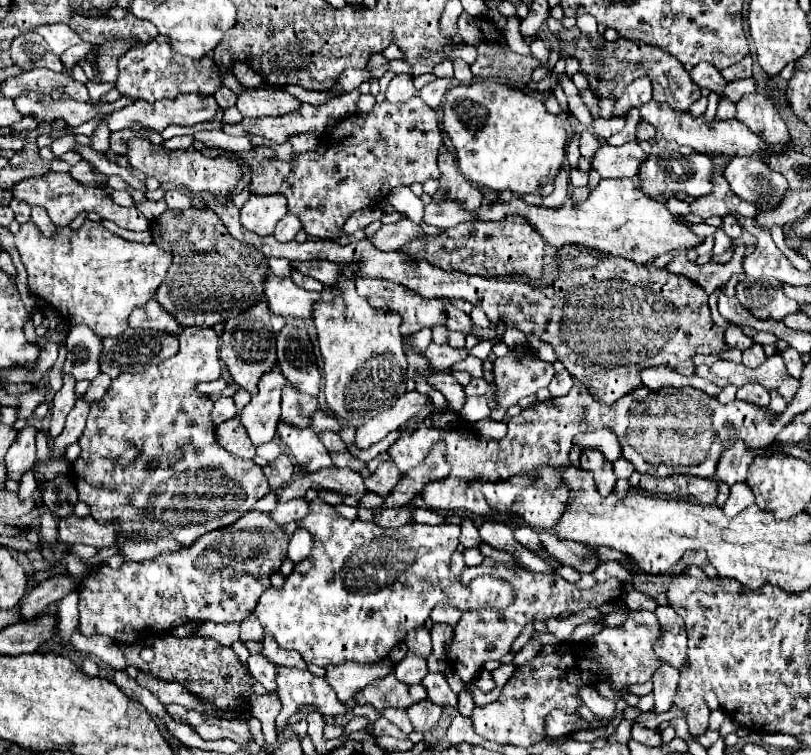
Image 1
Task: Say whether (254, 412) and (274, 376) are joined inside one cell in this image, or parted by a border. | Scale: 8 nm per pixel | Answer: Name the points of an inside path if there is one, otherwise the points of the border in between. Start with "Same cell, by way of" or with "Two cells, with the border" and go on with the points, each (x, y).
Same cell, by way of (264, 393)

